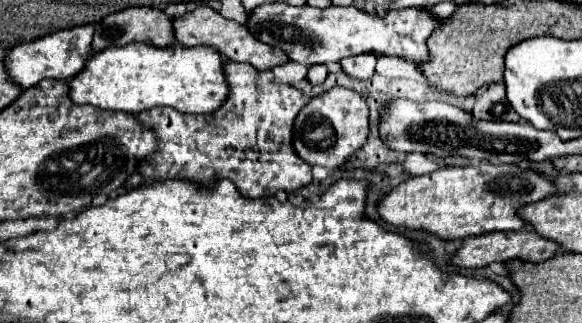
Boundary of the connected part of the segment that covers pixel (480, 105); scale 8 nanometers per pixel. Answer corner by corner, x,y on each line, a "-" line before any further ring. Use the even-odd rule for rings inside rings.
485,84
485,88
479,88
475,94
477,102
473,108
475,120
497,120
497,122
519,122
521,116
513,110
505,96
505,84

